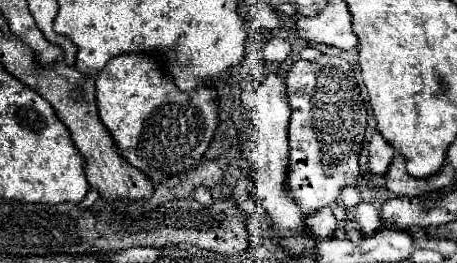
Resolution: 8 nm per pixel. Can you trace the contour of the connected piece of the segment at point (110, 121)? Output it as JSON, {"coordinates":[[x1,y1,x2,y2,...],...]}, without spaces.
{"coordinates":[[123,54,109,60,109,64,97,74,95,88,99,118,109,130,115,148,131,166,141,170,149,180,159,184,171,176,179,176,201,164,201,158,209,148,213,132,219,124,215,88,197,88,193,92,181,92,175,88,173,80,157,68,157,62,151,56,141,54]]}

